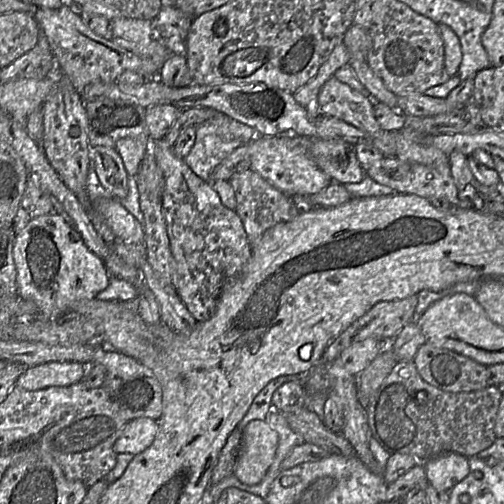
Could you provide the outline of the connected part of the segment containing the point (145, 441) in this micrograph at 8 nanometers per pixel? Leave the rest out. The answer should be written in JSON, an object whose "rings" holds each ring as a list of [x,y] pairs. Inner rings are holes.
{"rings":[[[140,417],[128,421],[120,436],[114,443],[116,453],[132,453],[134,455],[147,449],[154,441],[159,425],[157,420]]]}

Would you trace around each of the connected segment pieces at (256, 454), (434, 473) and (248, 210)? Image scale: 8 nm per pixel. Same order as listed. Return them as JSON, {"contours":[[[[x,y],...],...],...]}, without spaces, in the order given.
{"contours":[[[[252,420],[244,428],[233,474],[246,484],[259,483],[274,461],[278,433],[265,420]]],[[[444,453],[424,461],[423,468],[429,486],[450,490],[470,472],[468,457],[458,453]]],[[[249,169],[234,174],[228,181],[235,191],[236,207],[234,211],[243,223],[252,248],[269,228],[278,223],[292,220],[302,211],[302,208],[293,197],[286,195],[263,179],[259,174]]]]}

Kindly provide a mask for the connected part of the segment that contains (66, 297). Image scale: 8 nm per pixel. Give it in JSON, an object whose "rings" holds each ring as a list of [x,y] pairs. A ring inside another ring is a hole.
{"rings":[[[58,214],[37,216],[17,233],[13,257],[17,271],[16,291],[25,300],[36,307],[34,318],[49,318],[80,300],[95,298],[110,283],[110,274],[105,261],[93,253],[84,243],[82,236]]]}

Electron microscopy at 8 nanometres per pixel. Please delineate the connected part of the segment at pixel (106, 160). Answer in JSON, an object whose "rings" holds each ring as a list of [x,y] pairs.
{"rings":[[[90,147],[89,157],[95,174],[113,199],[121,200],[127,194],[129,174],[116,147]]]}

